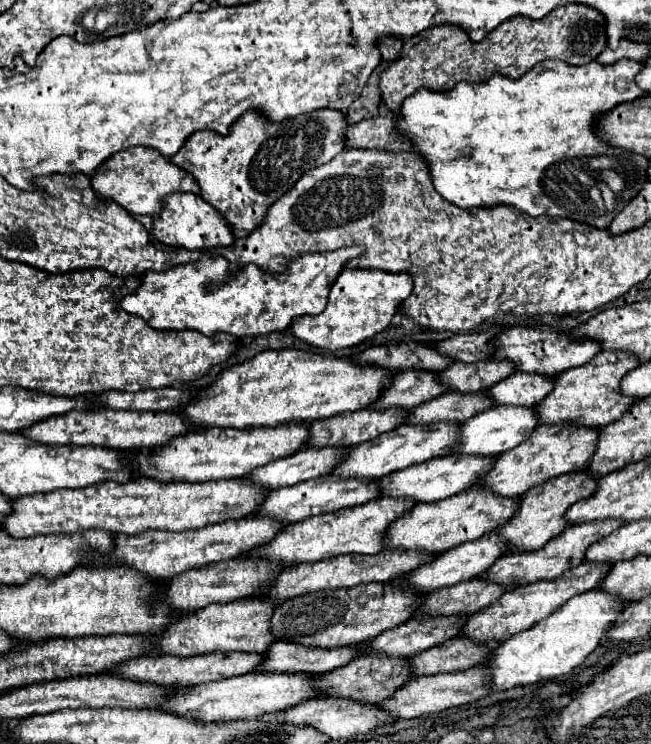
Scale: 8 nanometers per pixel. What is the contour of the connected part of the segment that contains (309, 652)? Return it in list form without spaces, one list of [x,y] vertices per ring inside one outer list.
[[[278,640],[268,648],[270,662],[262,666],[268,672],[308,672],[308,674],[324,674],[334,668],[346,666],[350,660],[358,656],[360,644],[356,646],[340,646],[340,648],[316,648],[316,646],[300,646],[294,642]]]

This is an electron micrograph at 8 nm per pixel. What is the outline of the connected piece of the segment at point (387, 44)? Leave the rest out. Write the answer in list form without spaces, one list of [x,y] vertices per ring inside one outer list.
[[[386,38],[386,40],[382,42],[382,46],[380,46],[382,60],[384,60],[384,62],[392,62],[392,60],[396,60],[398,54],[400,54],[400,50],[402,50],[402,42],[400,42],[400,40]]]

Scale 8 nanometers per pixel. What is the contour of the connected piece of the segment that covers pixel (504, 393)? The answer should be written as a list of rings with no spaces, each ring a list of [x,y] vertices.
[[[516,372],[510,378],[488,388],[490,398],[496,406],[536,406],[554,390],[554,376]]]

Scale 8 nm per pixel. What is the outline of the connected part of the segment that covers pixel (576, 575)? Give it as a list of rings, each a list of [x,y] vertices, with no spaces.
[[[582,562],[580,566],[570,568],[566,574],[562,574],[554,580],[540,580],[534,584],[520,586],[512,592],[506,592],[498,598],[498,602],[494,602],[492,606],[488,606],[482,612],[476,612],[470,616],[462,630],[462,636],[468,636],[476,642],[492,642],[492,644],[496,642],[498,644],[522,630],[528,630],[536,622],[548,618],[554,610],[558,610],[572,596],[578,596],[578,594],[584,594],[588,590],[596,588],[606,578],[610,568],[612,568],[612,562],[606,562],[606,564],[604,562]]]

